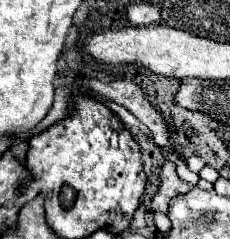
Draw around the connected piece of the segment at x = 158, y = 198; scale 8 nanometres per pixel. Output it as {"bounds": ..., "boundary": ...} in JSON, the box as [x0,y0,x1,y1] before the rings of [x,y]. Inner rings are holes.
{"bounds":[152,161,194,213],"boundary":[[[166,161],[162,167],[162,181],[160,181],[160,189],[158,193],[152,197],[152,209],[158,213],[168,213],[168,203],[182,193],[188,193],[194,185],[184,183],[174,169],[172,161]]]}

